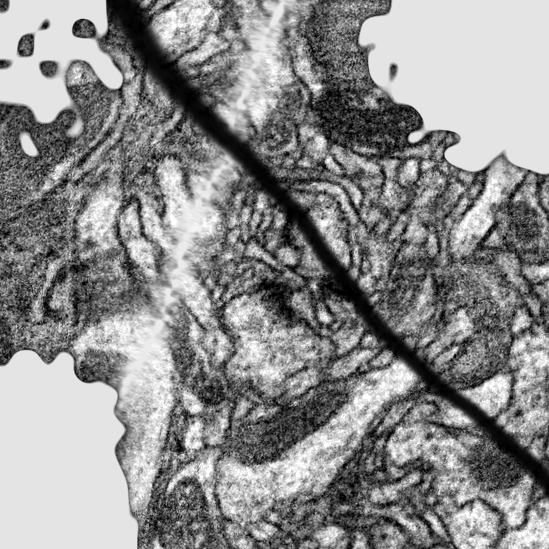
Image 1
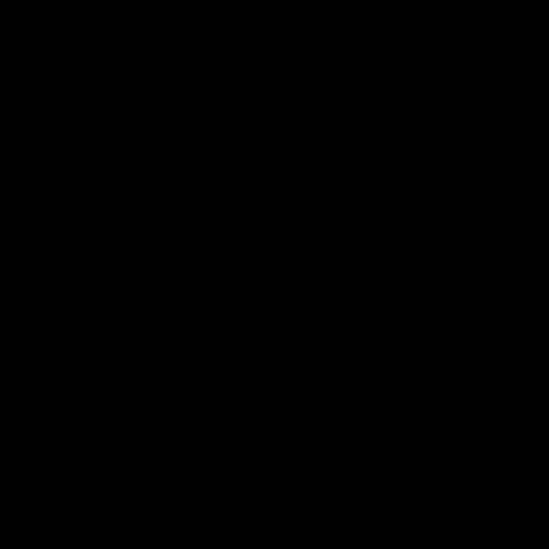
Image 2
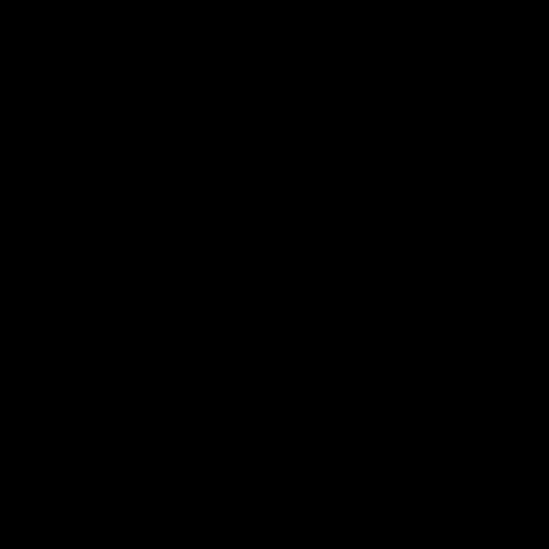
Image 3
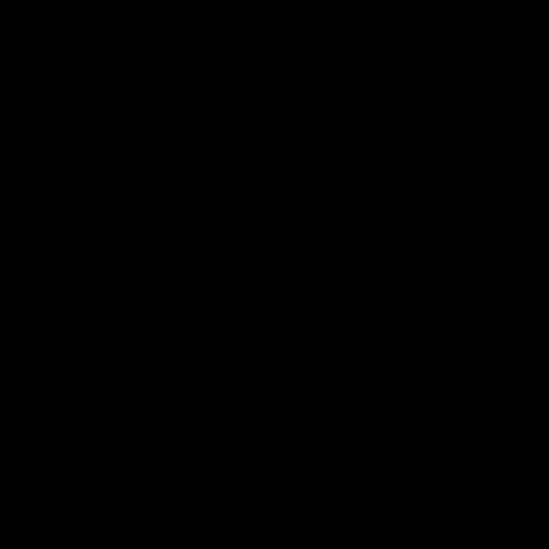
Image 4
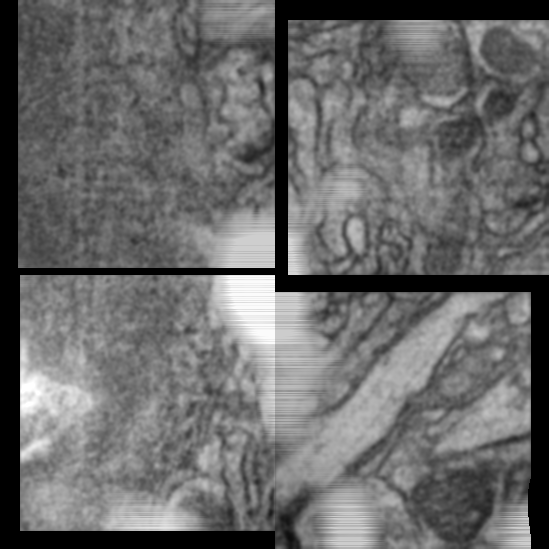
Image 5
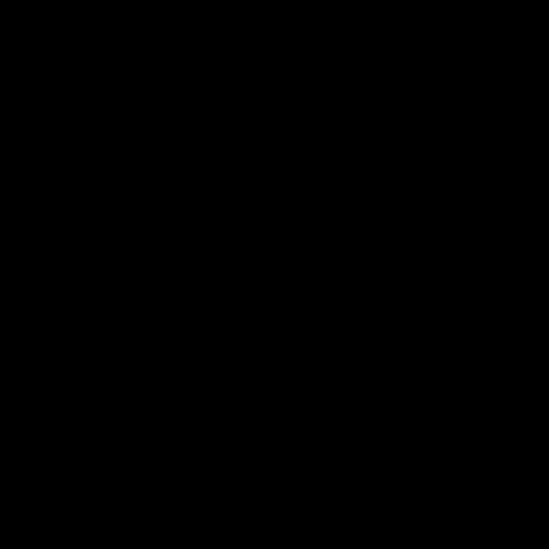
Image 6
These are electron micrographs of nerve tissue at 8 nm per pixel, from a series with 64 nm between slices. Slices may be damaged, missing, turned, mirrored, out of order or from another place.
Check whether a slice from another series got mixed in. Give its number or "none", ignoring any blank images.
none

